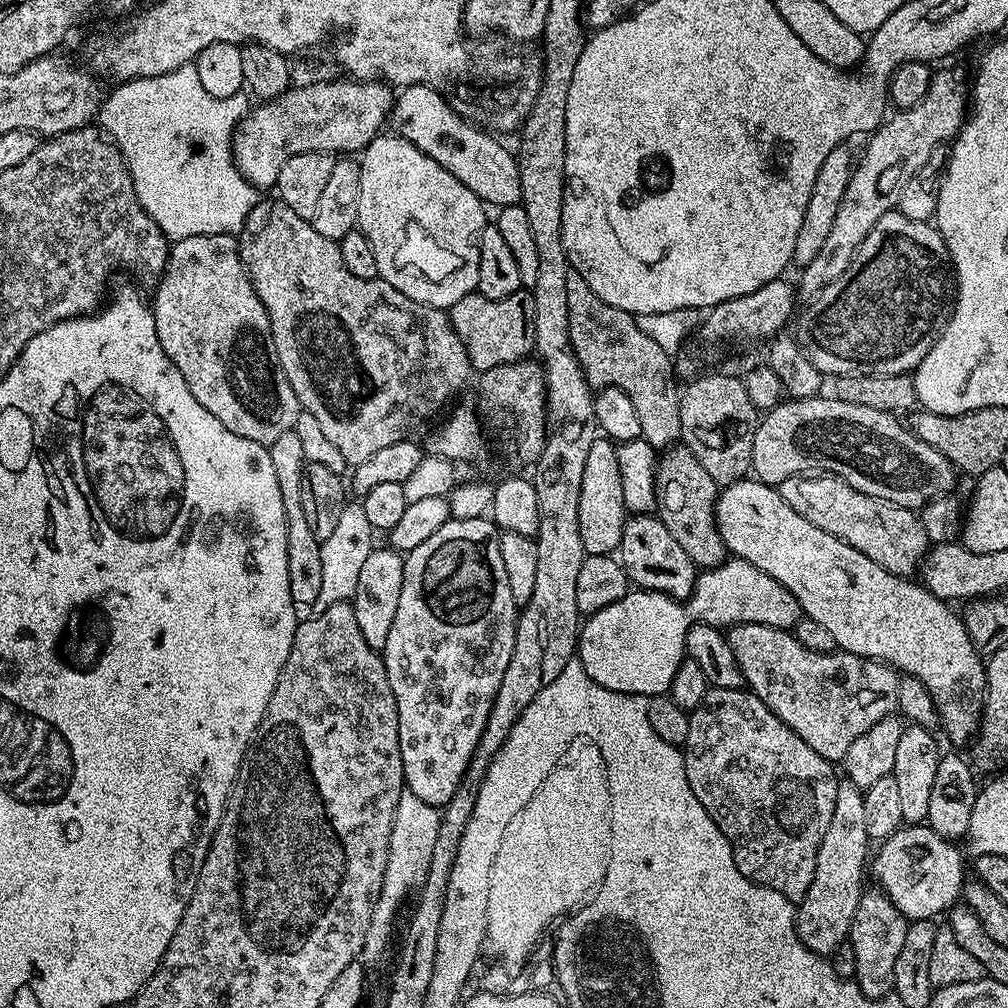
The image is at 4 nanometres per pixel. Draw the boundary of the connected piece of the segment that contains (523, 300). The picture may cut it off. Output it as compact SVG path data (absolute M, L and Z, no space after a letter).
M521 290L497 300L486 298L477 291L471 292L466 298L454 302L450 310L450 319L452 329L462 340L462 346L466 348L468 359L477 373L525 359L533 351L536 343L534 298L528 290Z

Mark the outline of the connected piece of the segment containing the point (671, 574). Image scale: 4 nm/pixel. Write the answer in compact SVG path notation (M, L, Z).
M632 514L625 519L618 559L629 581L645 592L661 592L684 602L696 587L698 569L695 562L686 550L682 550L682 546L678 546L678 541L671 536L670 530L666 530L666 526L662 526L659 516L655 514Z

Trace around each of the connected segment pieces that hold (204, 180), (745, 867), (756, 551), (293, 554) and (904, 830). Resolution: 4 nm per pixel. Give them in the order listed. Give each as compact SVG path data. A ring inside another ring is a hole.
M195 63L150 78L125 80L113 88L116 89L109 96L107 93L103 97L98 113L99 127L128 161L138 202L169 241L206 234L239 233L245 218L258 202L257 189L244 179L232 161L232 133L250 111L247 95L243 91L230 98L214 98L206 94Z
M709 687L702 702L691 709L682 751L690 790L694 790L694 798L702 802L706 814L714 818L718 830L726 834L738 870L754 883L778 890L793 902L800 901L810 890L818 846L822 846L822 834L826 834L834 814L840 780L832 769L833 761L822 758L818 750L810 750L778 714L769 710L766 702L744 688Z
M745 478L743 480L735 480L733 484L721 487L716 497L716 529L722 534L722 540L728 548L729 553L737 560L745 560L750 562L758 570L762 570L766 574L770 574L770 578L774 578L778 582L782 582L782 586L786 586L786 590L790 590L790 594L794 594L794 598L800 603L800 611L805 617L814 622L820 623L823 628L830 630L837 649L845 652L853 652L855 656L869 656L871 660L878 660L885 664L892 665L897 673L913 676L921 680L926 686L926 690L930 694L930 698L934 698L936 703L936 712L940 715L940 724L944 732L956 744L967 745L969 741L976 735L976 730L982 715L982 701L984 699L984 674L986 671L985 661L982 659L981 653L976 651L976 647L970 642L970 634L966 634L966 626L963 619L958 615L951 603L947 600L940 600L934 593L928 591L923 583L917 582L915 579L905 578L903 576L895 576L887 572L882 566L878 566L878 562L870 562L870 558L866 558L866 554L862 554L858 550L854 550L854 546L850 546L846 542L842 542L834 534L826 534L826 530L818 530L818 526L814 526L814 522L806 522L806 518L802 518L802 514L798 514L790 506L790 502L786 502L780 496L779 491L771 484L763 484L755 478Z
M293 430L274 438L267 449L270 463L274 466L274 475L278 478L278 490L282 490L282 506L286 514L286 570L290 574L290 598L297 606L315 605L322 594L322 542L314 538L314 533L306 523L306 513L302 510L302 474L306 463L302 445Z
M901 826L888 840L875 849L870 860L870 876L877 880L879 891L890 898L890 902L904 915L904 919L930 920L947 913L961 899L962 889L966 883L964 860L956 853L955 843L943 840L934 830L927 826Z

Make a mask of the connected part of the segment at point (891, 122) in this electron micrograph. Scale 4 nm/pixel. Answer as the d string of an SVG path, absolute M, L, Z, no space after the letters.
M936 70L932 73L932 81L922 102L893 111L893 116L891 113L880 127L867 137L868 145L855 161L852 177L838 206L838 214L834 214L834 227L830 229L826 243L809 264L799 269L798 296L801 301L811 300L830 282L846 274L853 258L856 257L856 251L860 249L866 234L870 234L878 218L882 218L899 205L906 182L914 178L915 172L926 163L930 154L934 154L934 150L938 150L940 144L955 141L960 135L969 108L970 88L966 80L964 84L963 70Z

